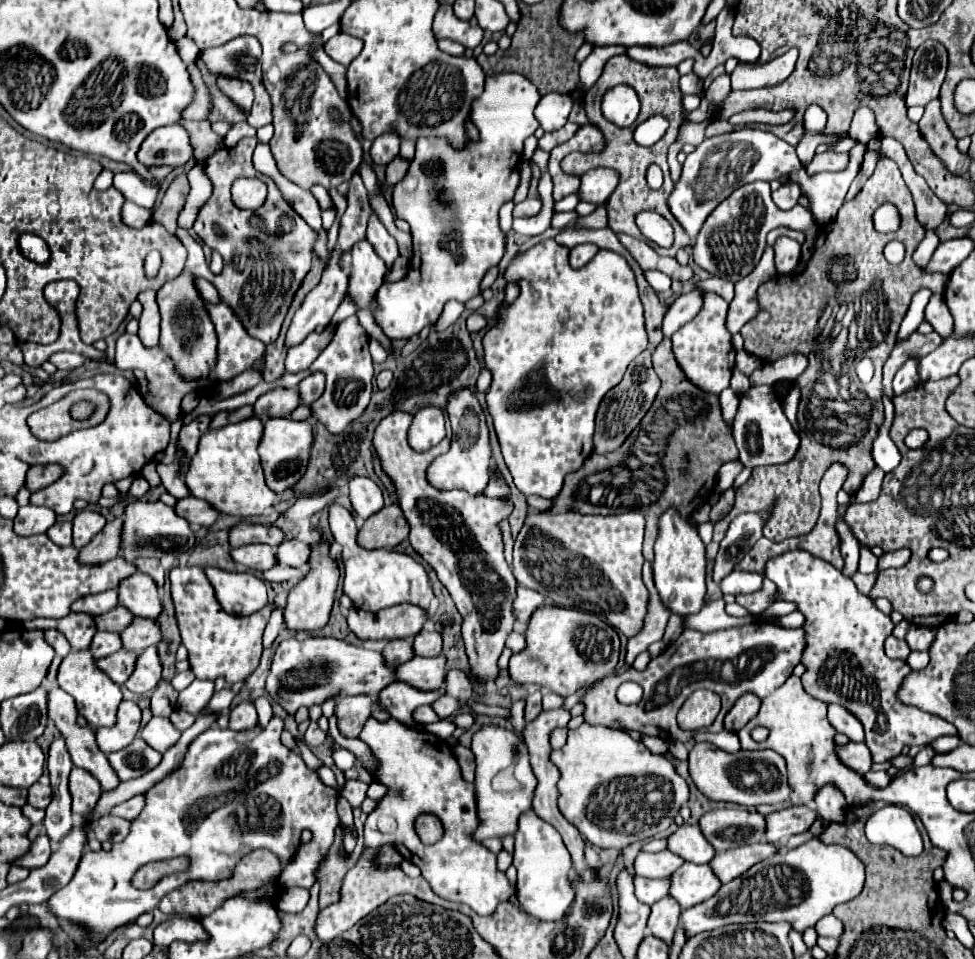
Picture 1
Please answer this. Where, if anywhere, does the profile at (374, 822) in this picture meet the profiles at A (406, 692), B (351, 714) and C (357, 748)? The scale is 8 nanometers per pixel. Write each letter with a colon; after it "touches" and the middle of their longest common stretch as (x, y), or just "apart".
A: touches (401, 722)
B: touches (363, 725)
C: touches (370, 753)

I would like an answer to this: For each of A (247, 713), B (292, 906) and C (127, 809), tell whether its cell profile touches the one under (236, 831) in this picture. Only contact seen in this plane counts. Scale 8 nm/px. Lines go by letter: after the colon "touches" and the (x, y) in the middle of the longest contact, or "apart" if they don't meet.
A: touches (242, 730)
B: touches (297, 886)
C: touches (142, 810)

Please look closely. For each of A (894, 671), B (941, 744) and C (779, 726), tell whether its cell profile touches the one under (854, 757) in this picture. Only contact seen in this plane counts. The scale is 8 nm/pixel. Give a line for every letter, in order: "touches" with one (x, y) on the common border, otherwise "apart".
A: touches (869, 751)
B: apart
C: touches (844, 764)

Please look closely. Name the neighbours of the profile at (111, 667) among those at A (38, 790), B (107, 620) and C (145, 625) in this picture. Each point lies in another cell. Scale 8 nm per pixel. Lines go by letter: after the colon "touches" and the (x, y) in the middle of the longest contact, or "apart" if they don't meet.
A: apart
B: apart
C: touches (129, 650)

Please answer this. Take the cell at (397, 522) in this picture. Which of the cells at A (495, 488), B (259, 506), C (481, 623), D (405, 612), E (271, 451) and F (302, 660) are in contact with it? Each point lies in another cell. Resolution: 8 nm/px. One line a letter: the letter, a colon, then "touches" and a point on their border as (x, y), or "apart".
A: apart
B: apart
C: touches (405, 519)
D: apart
E: apart
F: apart

